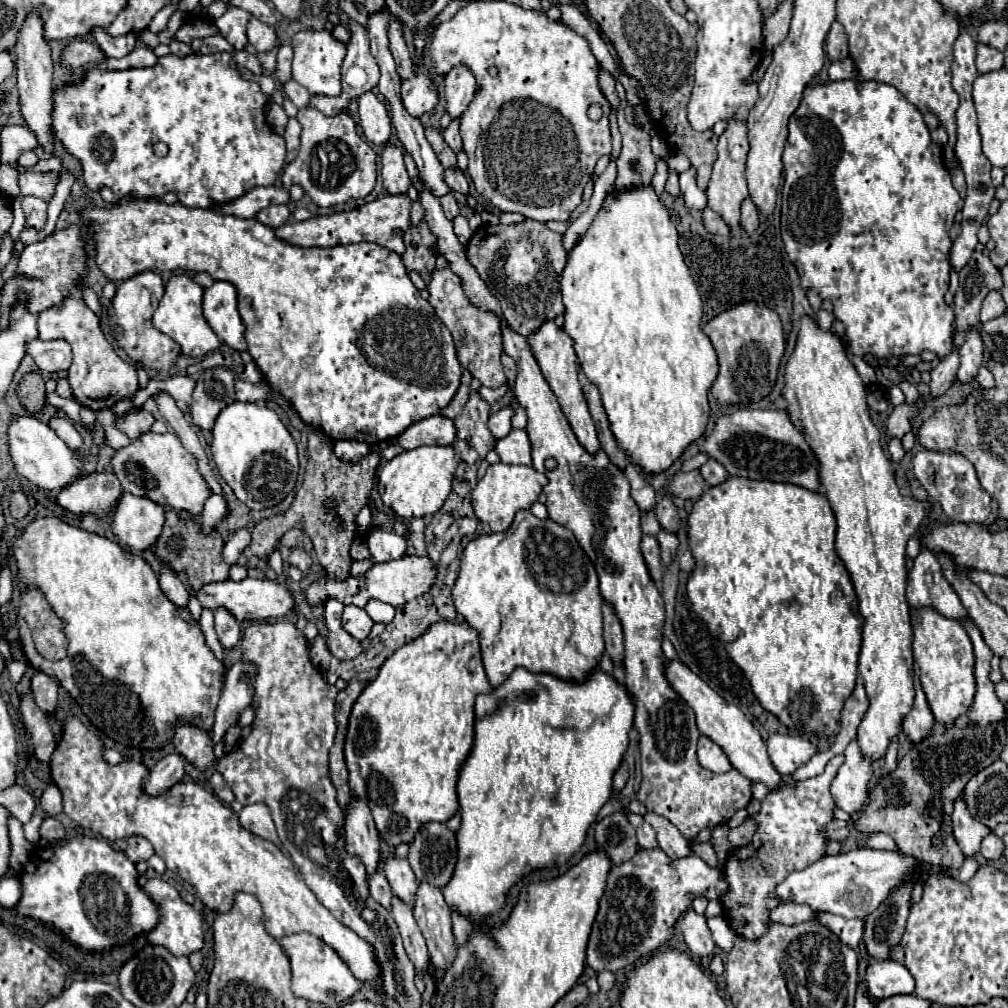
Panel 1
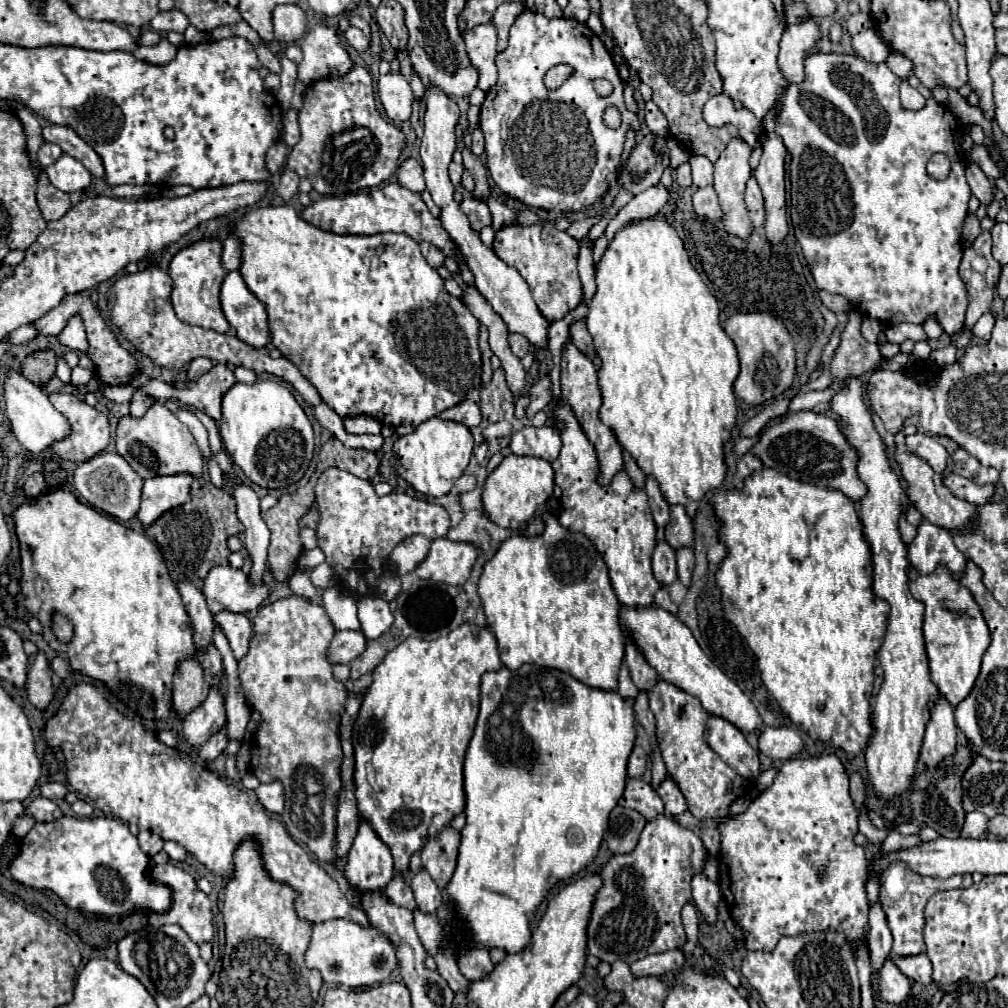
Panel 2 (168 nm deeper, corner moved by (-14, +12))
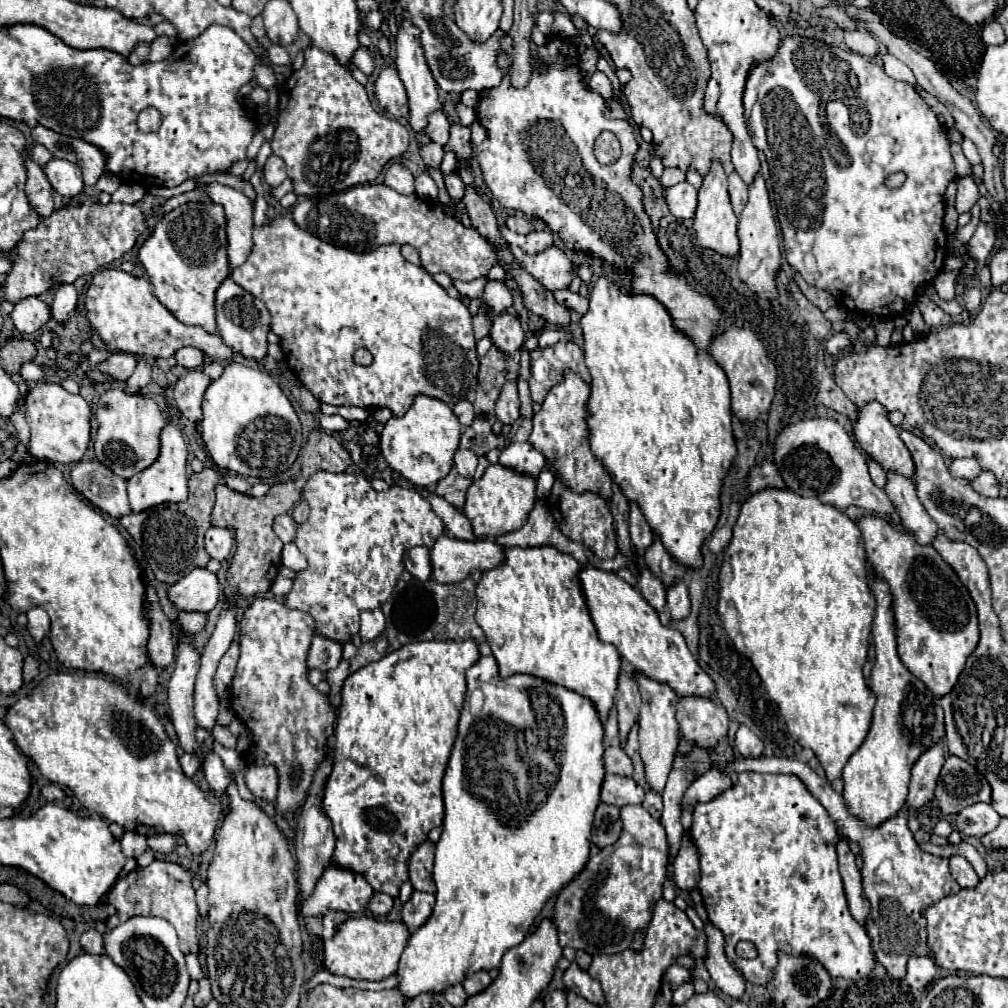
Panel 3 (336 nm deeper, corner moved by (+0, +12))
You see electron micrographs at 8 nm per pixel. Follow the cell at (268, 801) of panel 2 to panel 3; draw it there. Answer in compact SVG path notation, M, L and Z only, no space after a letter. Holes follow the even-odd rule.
M250 765L246 767L246 785L256 799L272 803L278 791L278 775L272 765Z

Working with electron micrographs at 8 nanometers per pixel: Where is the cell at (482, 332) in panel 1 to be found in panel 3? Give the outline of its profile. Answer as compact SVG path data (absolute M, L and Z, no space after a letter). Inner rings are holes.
M506 381L506 385L502 387L502 393L498 397L498 405L496 405L496 417L502 423L514 423L520 413L518 413L518 391L516 391L516 381Z

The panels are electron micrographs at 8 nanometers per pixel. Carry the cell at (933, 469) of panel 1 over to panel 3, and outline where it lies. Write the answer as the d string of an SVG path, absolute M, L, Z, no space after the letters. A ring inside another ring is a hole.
M952 459L950 463L950 475L952 477L962 477L962 479L974 479L982 469L976 459Z

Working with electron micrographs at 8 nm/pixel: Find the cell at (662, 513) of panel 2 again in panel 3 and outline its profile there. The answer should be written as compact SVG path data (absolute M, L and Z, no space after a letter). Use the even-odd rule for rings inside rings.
M630 501L630 537L638 549L638 555L644 555L654 539L654 533L636 501Z

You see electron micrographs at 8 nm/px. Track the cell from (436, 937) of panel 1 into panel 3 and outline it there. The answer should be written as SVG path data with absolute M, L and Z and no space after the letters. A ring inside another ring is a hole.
M476 971L476 973L468 975L462 985L464 985L464 989L466 989L468 995L474 995L474 993L486 989L486 987L490 985L490 981L492 981L492 979L488 977L488 971Z

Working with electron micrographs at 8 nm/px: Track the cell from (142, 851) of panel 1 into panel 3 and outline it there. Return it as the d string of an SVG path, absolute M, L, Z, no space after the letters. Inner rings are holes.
M126 831L124 837L120 839L120 843L122 843L122 851L126 857L140 857L148 849L146 837L138 835L134 831Z

